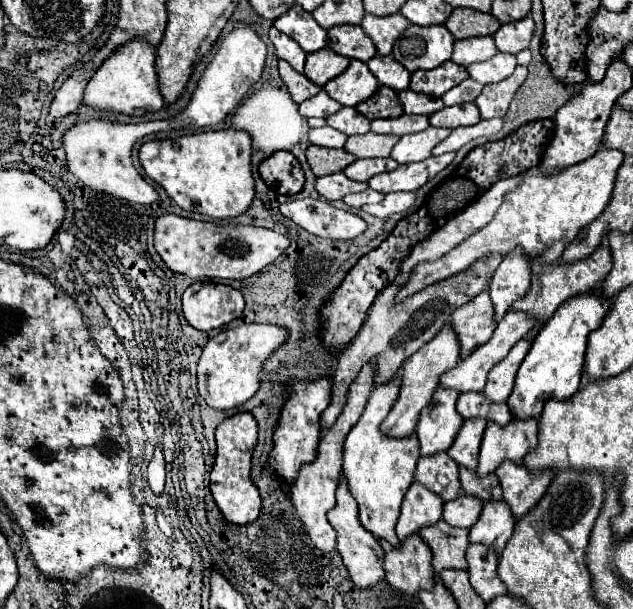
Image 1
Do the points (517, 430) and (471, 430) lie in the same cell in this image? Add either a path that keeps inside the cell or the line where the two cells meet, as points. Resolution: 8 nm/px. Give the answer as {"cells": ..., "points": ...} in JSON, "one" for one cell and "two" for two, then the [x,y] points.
{"cells":"two","points":[[475,471],[479,463],[480,445],[484,436],[484,431],[486,430],[488,423]]}

